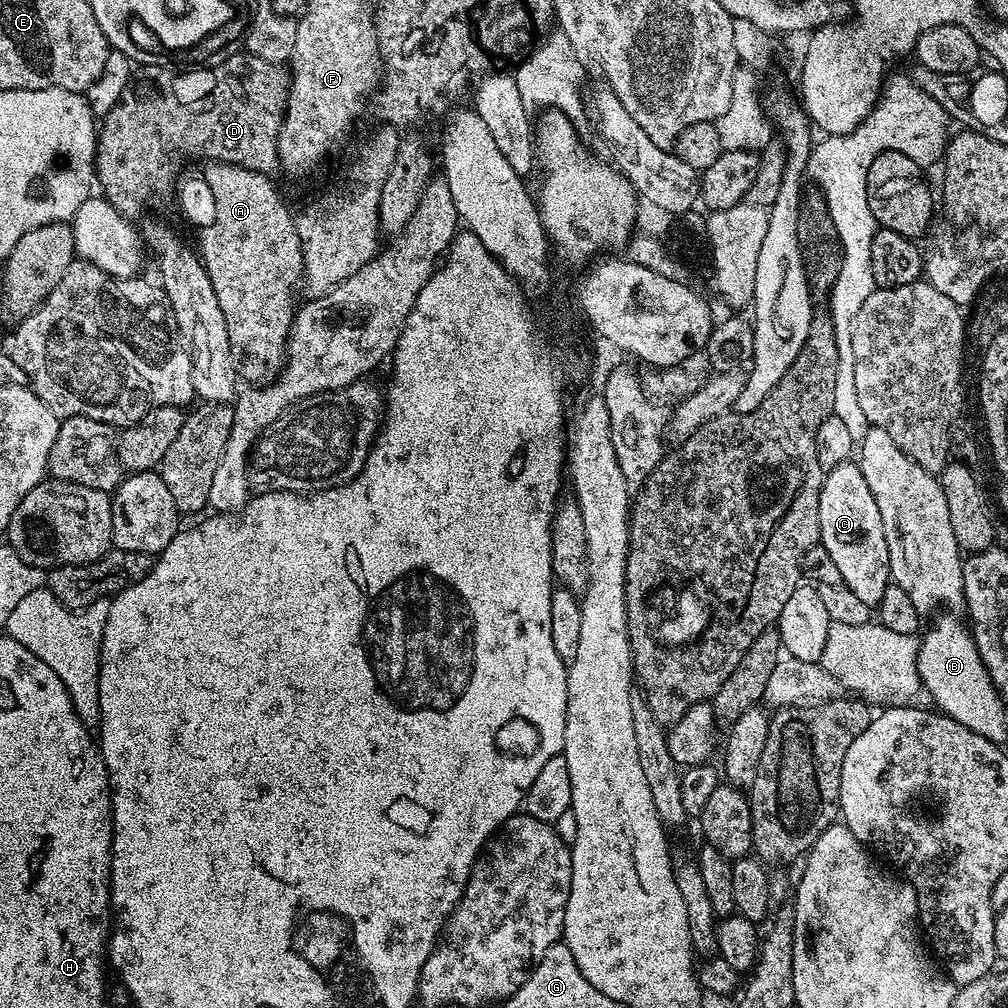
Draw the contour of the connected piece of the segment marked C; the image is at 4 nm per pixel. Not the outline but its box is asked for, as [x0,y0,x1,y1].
[818,462,892,606]

